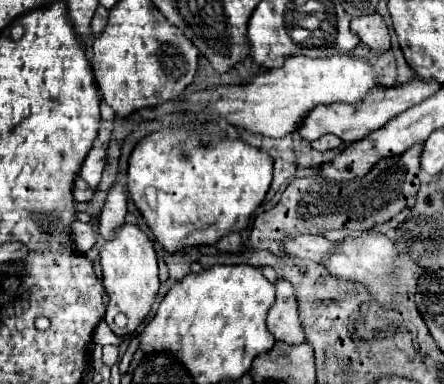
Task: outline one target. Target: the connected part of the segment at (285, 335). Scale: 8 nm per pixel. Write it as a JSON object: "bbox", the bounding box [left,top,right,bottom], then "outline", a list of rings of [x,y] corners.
{"bbox":[268,280,304,344],"outline":[[[276,280],[276,302],[268,312],[268,328],[276,340],[288,344],[304,342],[302,322],[298,320],[298,300],[294,296],[294,286],[288,280]]]}

